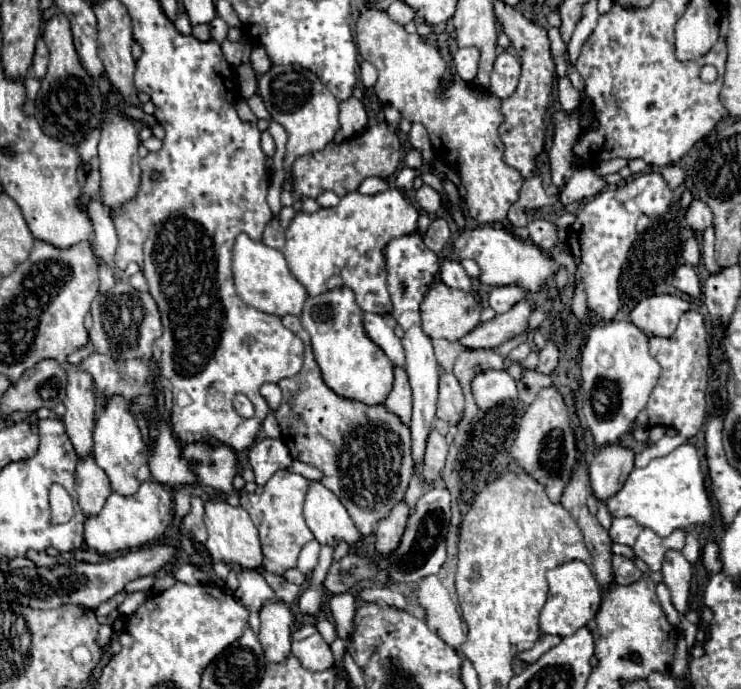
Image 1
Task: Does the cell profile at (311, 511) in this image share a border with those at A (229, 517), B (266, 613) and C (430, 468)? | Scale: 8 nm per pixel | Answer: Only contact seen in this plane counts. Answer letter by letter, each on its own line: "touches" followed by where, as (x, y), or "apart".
A: apart
B: apart
C: apart

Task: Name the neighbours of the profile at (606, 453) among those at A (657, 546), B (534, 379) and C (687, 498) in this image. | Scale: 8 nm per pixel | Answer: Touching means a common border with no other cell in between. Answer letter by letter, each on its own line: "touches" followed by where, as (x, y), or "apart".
A: apart
B: apart
C: touches (622, 486)

